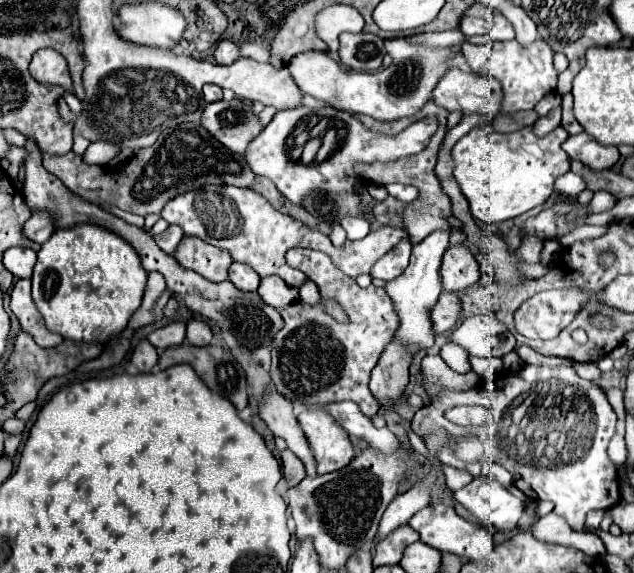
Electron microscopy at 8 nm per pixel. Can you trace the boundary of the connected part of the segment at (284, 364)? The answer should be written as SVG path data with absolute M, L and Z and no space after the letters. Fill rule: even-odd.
M293 248L287 252L287 264L311 276L311 280L319 286L321 302L311 306L297 300L281 312L285 326L277 332L271 344L271 380L275 388L285 398L305 406L353 400L359 404L363 414L369 418L375 416L379 404L369 392L369 374L377 366L385 344L393 338L399 326L393 300L383 288L375 288L373 284L365 290L359 288L357 282L339 272L323 252ZM327 300L341 306L341 310L347 314L347 322L337 322L331 314L327 314Z

